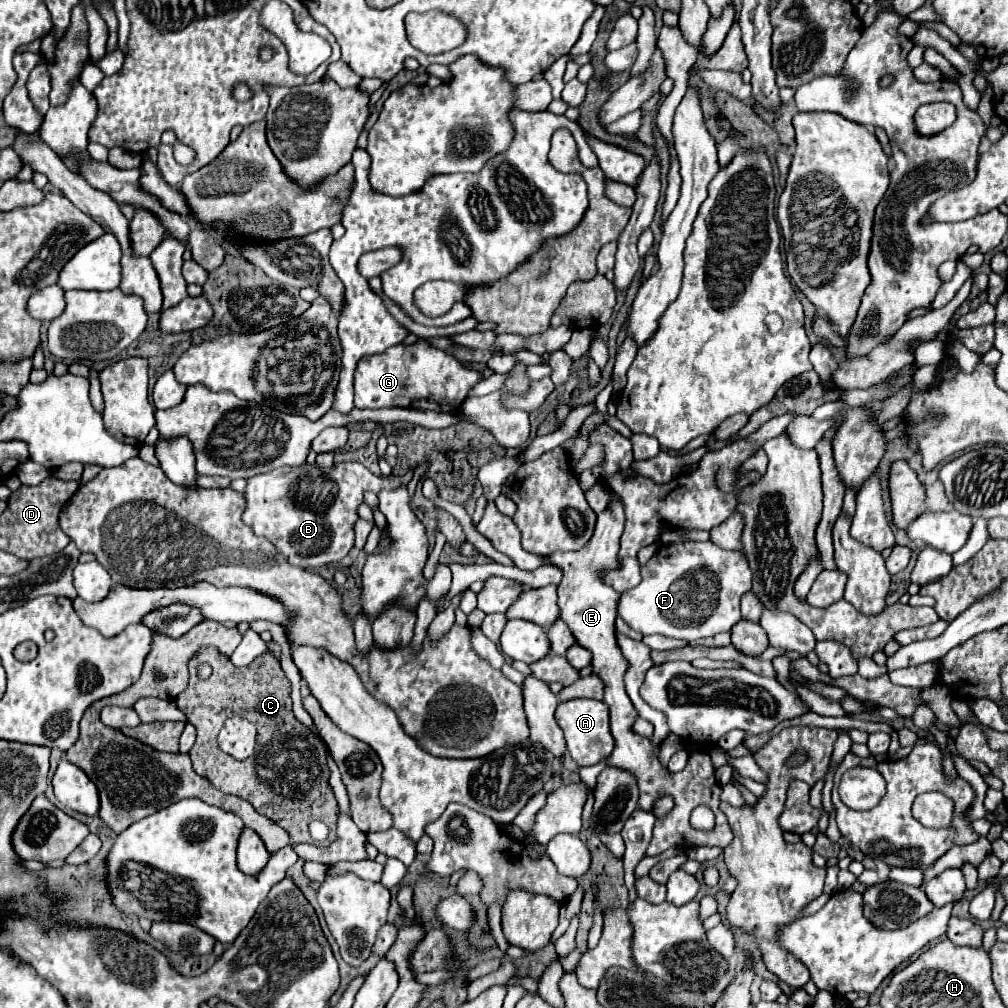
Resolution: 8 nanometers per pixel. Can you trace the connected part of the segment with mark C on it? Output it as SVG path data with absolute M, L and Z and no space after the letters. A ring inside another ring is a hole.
M199 651L195 657L197 659L189 663L189 687L179 695L179 699L175 699L175 705L197 729L197 741L189 753L195 771L209 779L219 791L243 797L255 807L255 811L271 817L289 833L293 843L319 845L319 841L311 839L307 825L311 819L325 821L331 835L321 843L321 847L331 845L337 835L339 807L329 785L327 747L315 733L311 733L311 729L295 719L291 709L291 683L279 665L279 659L275 659L273 653L265 653L249 667L235 667L225 655L219 655L219 651ZM203 663L213 669L207 679L199 679L197 675L197 669ZM233 715L249 719L257 727L257 747L251 759L237 761L217 745L221 725ZM283 747L291 751L291 759L283 757Z

